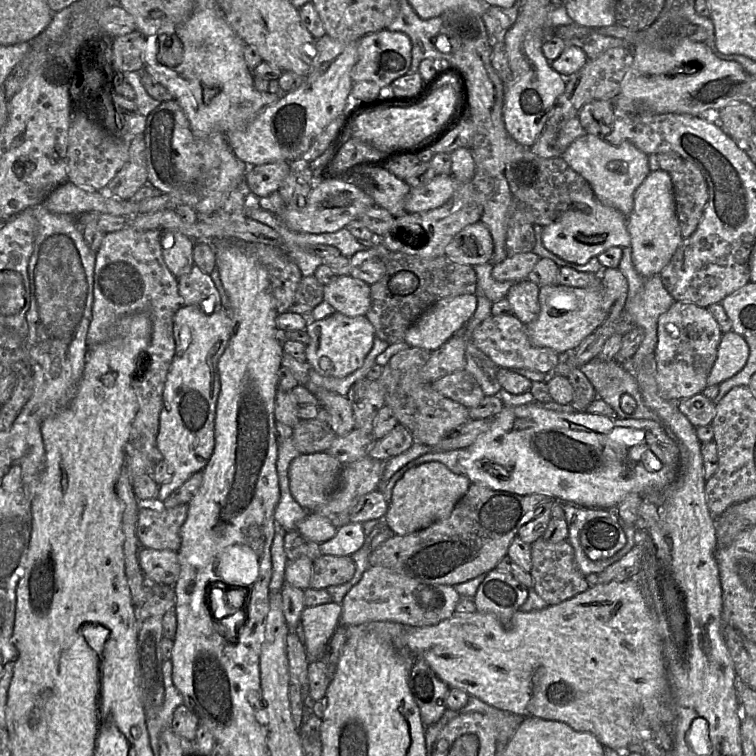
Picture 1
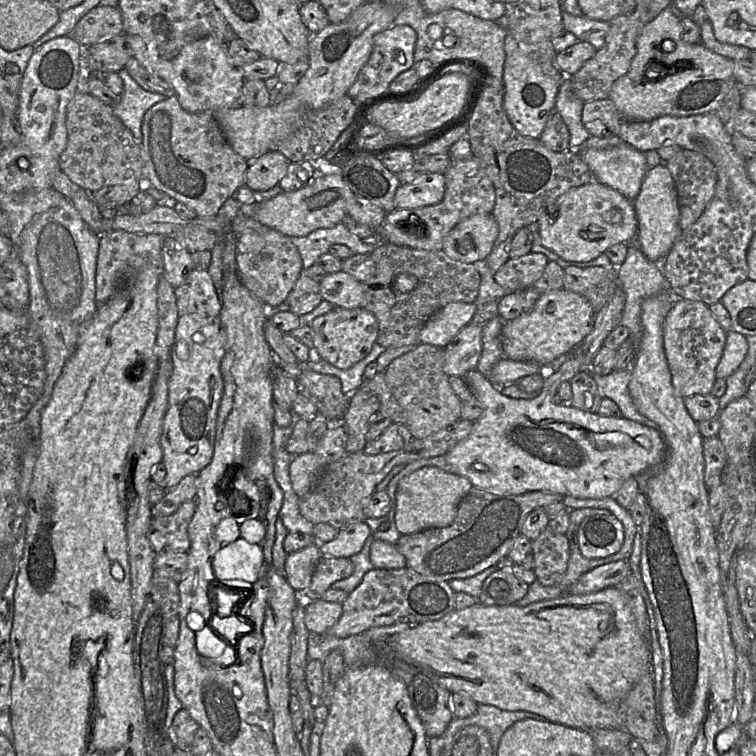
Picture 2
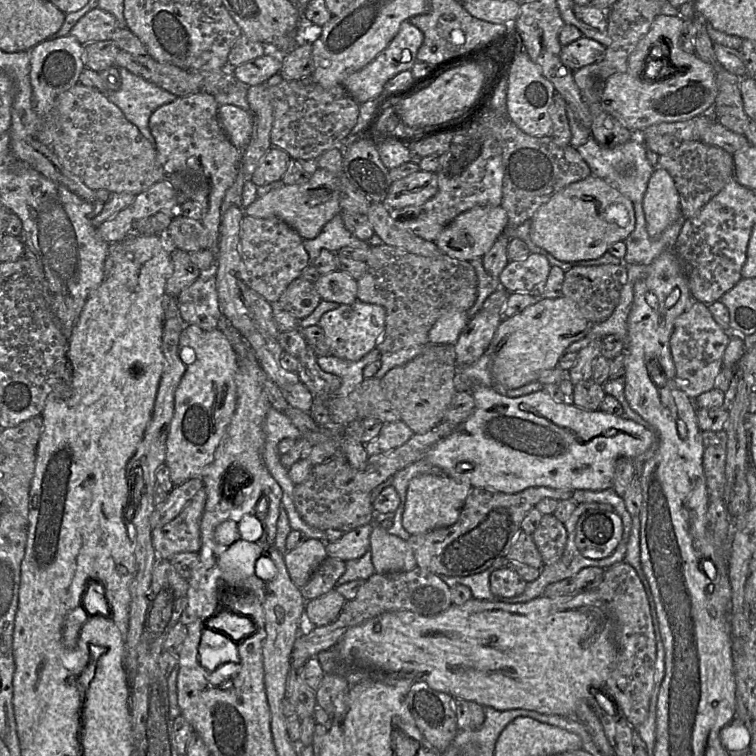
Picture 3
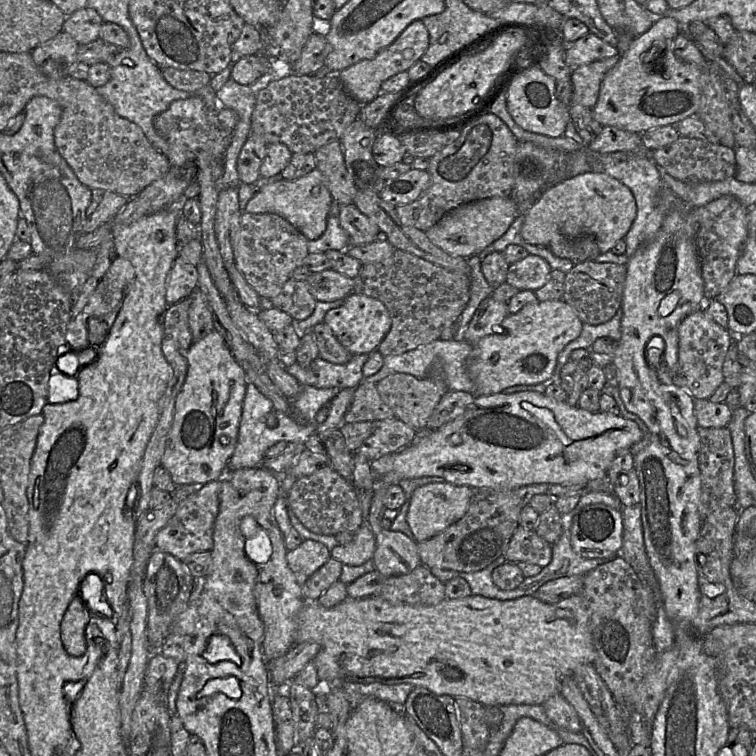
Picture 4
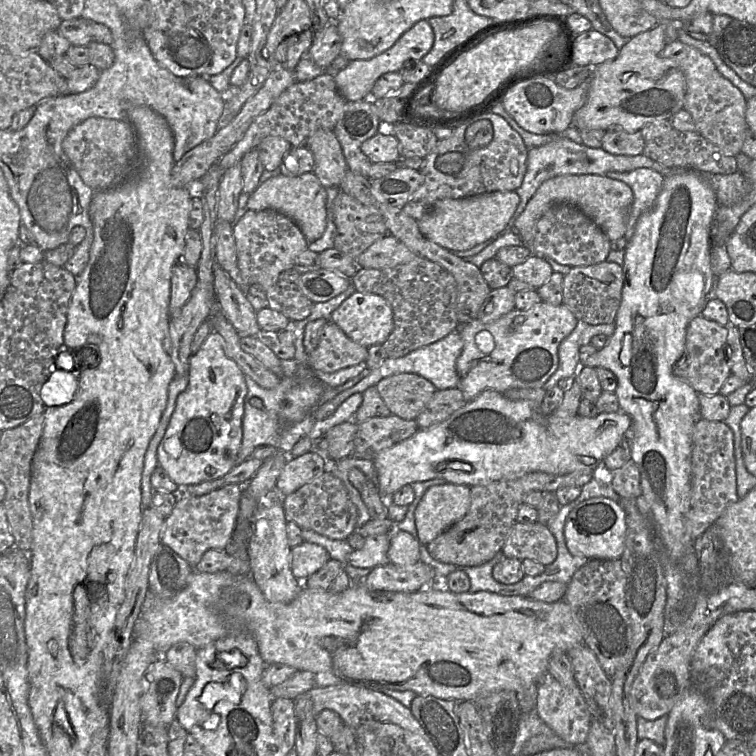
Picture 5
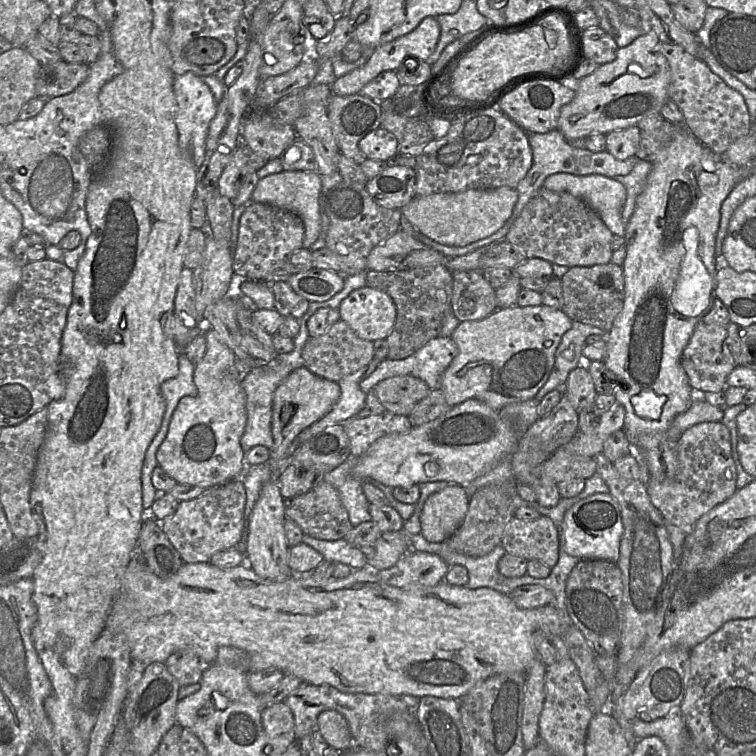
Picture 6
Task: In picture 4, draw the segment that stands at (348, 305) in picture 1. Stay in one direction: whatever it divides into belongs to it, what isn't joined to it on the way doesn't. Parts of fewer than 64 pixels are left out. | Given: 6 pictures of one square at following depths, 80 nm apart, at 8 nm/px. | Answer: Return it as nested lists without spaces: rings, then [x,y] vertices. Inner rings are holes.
[[[333,269],[312,273],[306,280],[310,293],[317,301],[344,300],[353,292],[354,280]]]

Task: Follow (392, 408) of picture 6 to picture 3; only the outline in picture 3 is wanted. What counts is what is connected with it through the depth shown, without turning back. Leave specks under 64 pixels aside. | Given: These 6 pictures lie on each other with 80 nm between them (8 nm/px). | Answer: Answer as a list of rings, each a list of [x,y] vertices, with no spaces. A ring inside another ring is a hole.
[[[428,344],[421,354],[402,366],[390,369],[381,379],[387,399],[414,434],[424,434],[444,420],[456,393],[456,354],[454,346]]]

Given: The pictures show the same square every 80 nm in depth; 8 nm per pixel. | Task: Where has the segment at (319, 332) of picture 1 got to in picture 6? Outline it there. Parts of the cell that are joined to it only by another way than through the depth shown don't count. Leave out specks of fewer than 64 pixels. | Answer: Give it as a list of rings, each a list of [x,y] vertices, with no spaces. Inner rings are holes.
[[[364,286],[352,291],[338,307],[340,319],[364,340],[386,339],[396,321],[396,306],[383,291]]]

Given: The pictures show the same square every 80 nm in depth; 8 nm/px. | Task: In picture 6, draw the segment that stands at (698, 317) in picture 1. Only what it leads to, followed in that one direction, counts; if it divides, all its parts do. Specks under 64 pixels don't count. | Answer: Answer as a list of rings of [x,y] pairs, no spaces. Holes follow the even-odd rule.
[[[700,321],[695,326],[681,358],[681,365],[693,390],[701,392],[725,392],[727,386],[726,379],[737,366],[726,350],[726,337],[727,327],[717,324],[705,324],[703,321]]]

